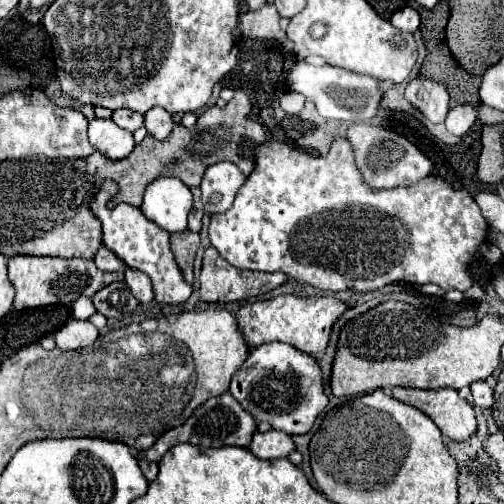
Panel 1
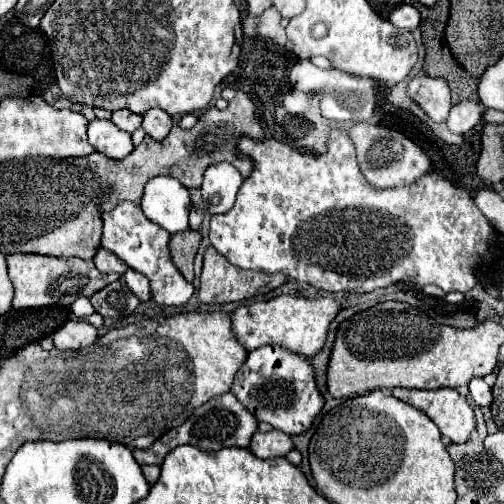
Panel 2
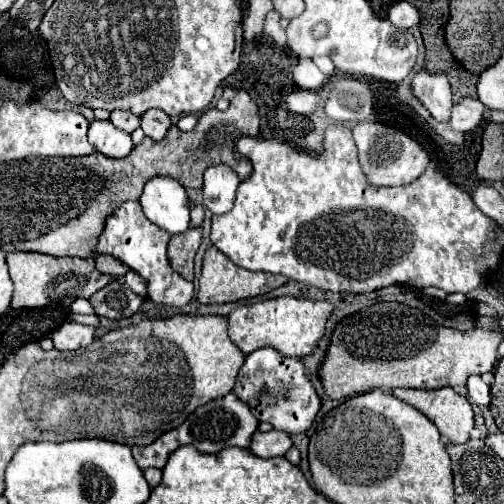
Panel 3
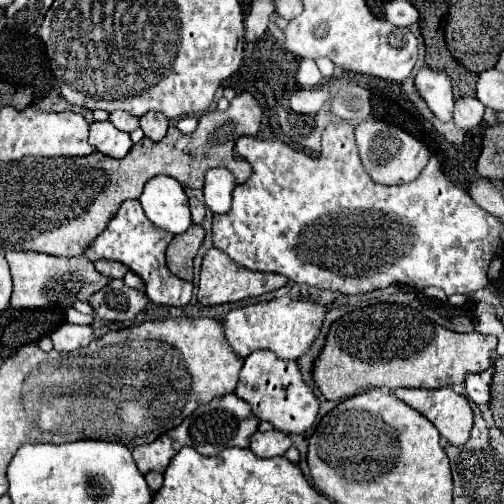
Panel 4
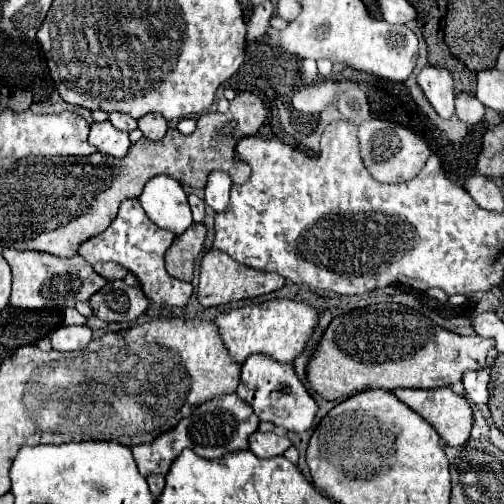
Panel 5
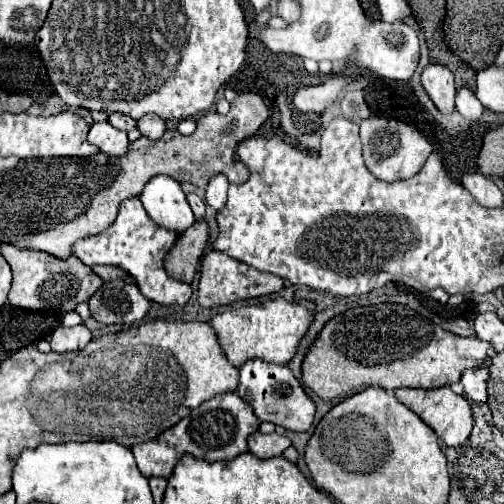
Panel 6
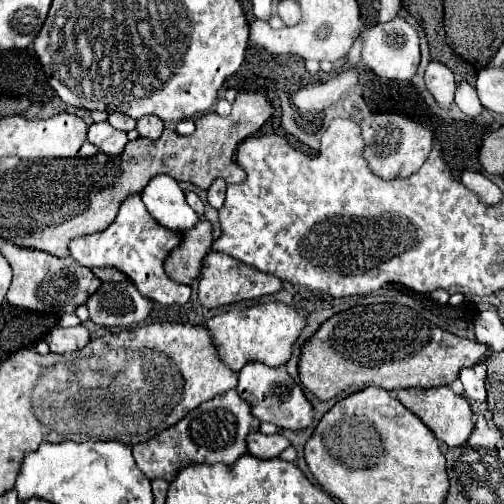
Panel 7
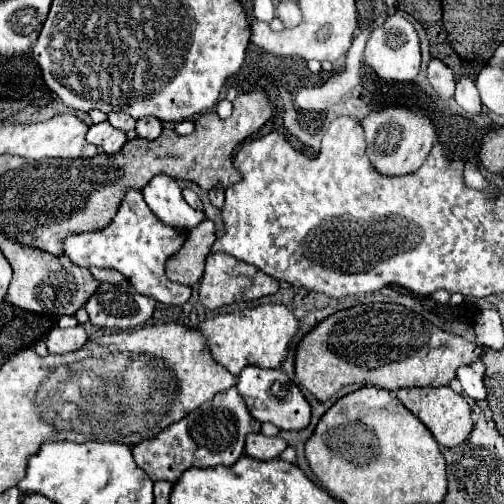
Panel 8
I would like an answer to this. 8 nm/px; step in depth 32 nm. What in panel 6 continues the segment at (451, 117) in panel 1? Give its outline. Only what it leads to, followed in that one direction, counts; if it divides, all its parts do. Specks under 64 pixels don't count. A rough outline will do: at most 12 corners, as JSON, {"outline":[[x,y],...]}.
{"outline":[[468,88],[456,94],[456,110],[470,122],[478,122],[484,106]]}

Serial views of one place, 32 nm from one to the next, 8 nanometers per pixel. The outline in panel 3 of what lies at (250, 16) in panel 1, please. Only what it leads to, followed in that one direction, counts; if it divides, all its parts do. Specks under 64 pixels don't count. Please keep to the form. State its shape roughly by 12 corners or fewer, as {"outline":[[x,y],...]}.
{"outline":[[270,10],[264,18],[264,36],[286,46],[286,32],[280,14]]}

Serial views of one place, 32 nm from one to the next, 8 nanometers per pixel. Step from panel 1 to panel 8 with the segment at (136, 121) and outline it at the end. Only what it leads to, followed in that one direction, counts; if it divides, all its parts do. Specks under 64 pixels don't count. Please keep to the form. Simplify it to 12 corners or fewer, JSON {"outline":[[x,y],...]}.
{"outline":[[124,112],[108,114],[108,122],[124,132],[134,130],[136,120]]}

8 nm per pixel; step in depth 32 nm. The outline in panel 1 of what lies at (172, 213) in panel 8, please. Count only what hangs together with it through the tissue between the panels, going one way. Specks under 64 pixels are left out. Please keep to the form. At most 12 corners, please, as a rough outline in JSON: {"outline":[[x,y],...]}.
{"outline":[[178,178],[146,188],[140,210],[166,232],[184,232],[192,192]]}

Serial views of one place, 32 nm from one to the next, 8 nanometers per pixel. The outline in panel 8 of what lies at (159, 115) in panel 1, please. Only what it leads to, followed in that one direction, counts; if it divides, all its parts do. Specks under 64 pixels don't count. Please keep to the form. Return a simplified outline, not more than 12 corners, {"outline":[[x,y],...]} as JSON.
{"outline":[[154,116],[140,118],[138,138],[154,140],[162,132],[162,122]]}

